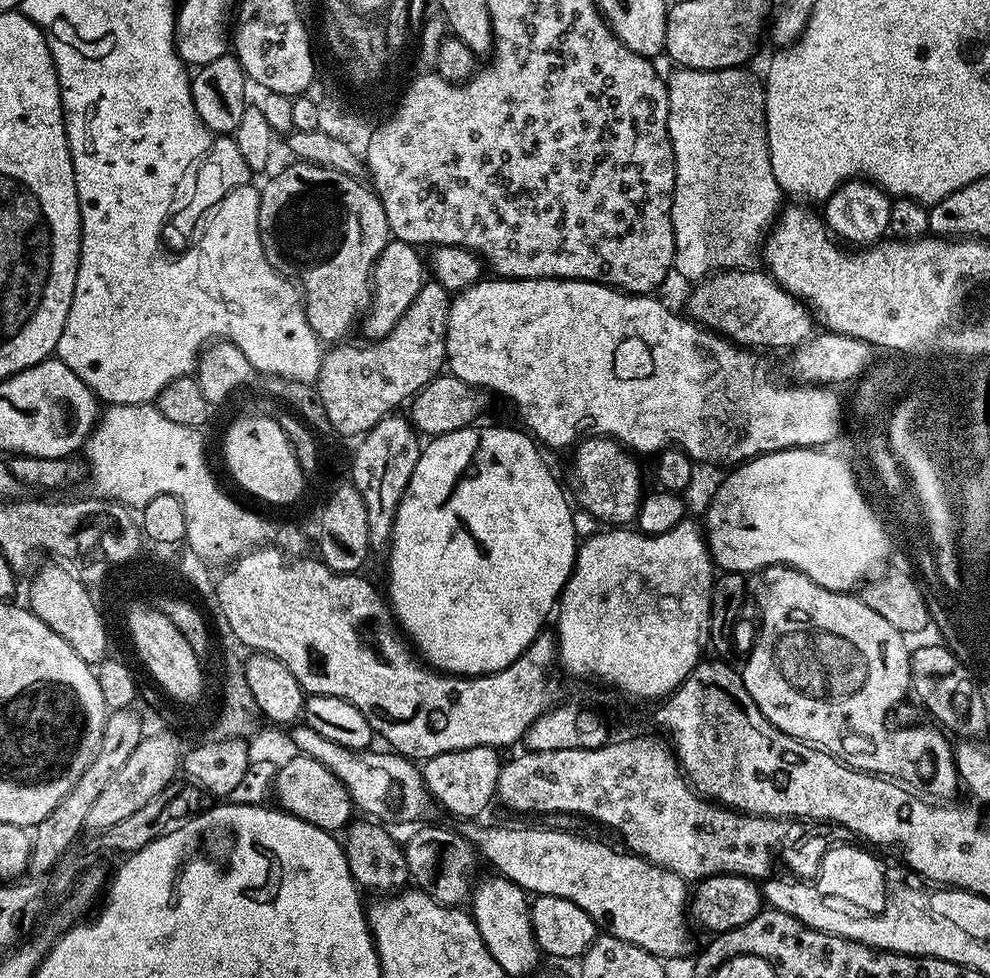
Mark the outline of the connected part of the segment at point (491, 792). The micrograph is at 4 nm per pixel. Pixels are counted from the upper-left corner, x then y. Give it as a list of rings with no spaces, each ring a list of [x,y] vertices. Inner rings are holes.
[[[478,746],[477,748],[467,748],[466,750],[454,750],[453,752],[443,752],[442,754],[438,754],[434,758],[430,758],[429,760],[423,761],[422,771],[424,773],[424,784],[428,788],[428,795],[432,797],[433,801],[437,805],[441,804],[442,807],[445,808],[446,811],[449,812],[452,816],[468,816],[464,818],[476,818],[480,811],[483,810],[484,807],[487,806],[488,803],[493,803],[496,787],[498,786],[498,774],[500,773],[500,765],[502,763],[501,753],[497,751],[495,748],[487,748],[486,746]]]

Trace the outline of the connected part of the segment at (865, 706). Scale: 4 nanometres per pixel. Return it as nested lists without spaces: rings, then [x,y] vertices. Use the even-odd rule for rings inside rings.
[[[774,564],[771,568],[765,568],[759,573],[760,579],[760,608],[764,611],[764,617],[760,620],[760,637],[756,640],[756,645],[752,648],[752,653],[748,656],[748,661],[742,667],[744,685],[754,698],[758,710],[772,725],[778,730],[782,730],[788,736],[793,736],[795,740],[803,740],[805,744],[812,745],[813,748],[820,748],[823,752],[828,752],[835,756],[837,760],[856,768],[860,772],[872,772],[875,776],[887,776],[889,780],[895,780],[907,786],[913,793],[924,798],[931,798],[940,802],[945,798],[952,798],[958,792],[958,777],[956,775],[956,758],[953,745],[948,745],[948,740],[935,727],[932,728],[888,728],[884,721],[884,715],[903,698],[909,695],[912,687],[912,661],[910,659],[910,644],[907,644],[905,633],[899,632],[882,614],[875,612],[869,604],[864,603],[859,595],[847,592],[831,592],[822,586],[818,586],[806,574],[802,574],[796,568],[790,568],[783,564]]]

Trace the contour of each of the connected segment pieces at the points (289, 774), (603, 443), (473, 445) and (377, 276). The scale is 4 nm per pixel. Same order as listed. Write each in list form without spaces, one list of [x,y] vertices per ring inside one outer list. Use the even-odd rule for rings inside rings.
[[[292,756],[284,764],[282,762],[276,772],[274,796],[279,800],[279,807],[333,834],[339,833],[339,828],[340,831],[347,829],[353,819],[354,805],[346,786],[342,786],[342,782],[338,782],[322,762],[314,762],[309,756]]]
[[[606,436],[585,438],[575,445],[572,456],[572,492],[575,503],[593,516],[597,522],[609,520],[609,525],[624,526],[637,519],[640,492],[640,464],[624,445]]]
[[[469,426],[469,427],[467,427],[467,428],[463,428],[463,429],[462,429],[462,430],[454,430],[454,431],[453,431],[453,432],[451,432],[451,433],[450,433],[450,434],[442,434],[442,435],[441,435],[441,436],[433,436],[433,437],[431,437],[431,439],[429,439],[429,440],[428,440],[428,441],[427,441],[427,443],[425,443],[425,444],[424,444],[424,445],[423,445],[423,447],[421,447],[421,450],[420,450],[420,457],[419,457],[419,458],[418,458],[418,466],[414,466],[414,474],[413,474],[413,475],[412,475],[412,477],[411,477],[411,478],[410,478],[410,482],[409,482],[409,483],[408,483],[408,489],[407,489],[407,490],[406,490],[406,491],[405,491],[405,492],[404,492],[404,497],[403,497],[403,498],[401,498],[401,500],[400,500],[400,505],[399,505],[399,506],[398,506],[398,510],[397,510],[397,511],[396,511],[396,521],[395,521],[395,522],[394,522],[394,526],[393,526],[393,527],[392,527],[392,539],[391,539],[391,541],[390,541],[390,547],[389,547],[389,548],[388,548],[388,549],[387,549],[387,552],[388,552],[388,551],[389,551],[389,552],[388,552],[388,592],[387,592],[387,588],[386,588],[386,601],[387,601],[387,604],[388,604],[388,606],[389,606],[389,608],[391,608],[391,609],[392,609],[392,614],[393,614],[393,617],[394,617],[394,619],[395,619],[395,621],[396,621],[396,623],[397,623],[397,625],[398,625],[398,627],[399,627],[399,629],[400,629],[400,631],[401,631],[401,633],[403,633],[403,635],[404,635],[404,636],[405,636],[405,637],[406,637],[406,639],[407,639],[407,641],[408,641],[408,643],[409,643],[409,645],[411,645],[411,647],[412,647],[412,648],[413,648],[413,649],[415,649],[415,651],[416,651],[416,652],[417,652],[417,653],[418,653],[418,656],[419,656],[419,659],[421,659],[421,660],[423,660],[423,661],[424,661],[424,663],[425,663],[425,664],[427,664],[427,665],[428,665],[428,667],[430,667],[430,668],[434,668],[434,669],[436,669],[436,671],[437,671],[437,672],[442,672],[442,673],[445,673],[445,674],[447,674],[447,675],[450,675],[450,676],[485,676],[485,675],[486,675],[486,674],[490,674],[490,673],[491,673],[491,672],[497,672],[497,671],[498,671],[498,670],[502,670],[502,669],[503,669],[503,668],[505,668],[505,667],[506,667],[506,666],[510,666],[510,665],[511,665],[511,664],[512,664],[512,663],[514,663],[514,661],[515,661],[515,660],[517,660],[517,659],[518,659],[518,657],[520,657],[520,656],[521,656],[521,655],[522,655],[522,653],[524,653],[524,651],[526,651],[526,650],[527,650],[527,648],[528,648],[528,647],[530,647],[530,646],[531,646],[531,644],[532,644],[532,641],[533,641],[533,640],[535,640],[535,639],[536,639],[536,637],[537,637],[537,636],[539,636],[539,635],[540,635],[540,633],[541,633],[541,631],[542,631],[542,629],[543,629],[543,628],[544,628],[544,627],[545,627],[545,625],[547,625],[547,624],[544,624],[544,623],[546,623],[546,622],[547,622],[547,620],[548,620],[548,623],[549,623],[549,620],[550,620],[550,617],[551,617],[551,616],[552,616],[552,615],[553,615],[553,612],[554,612],[554,609],[555,609],[555,608],[556,608],[556,607],[557,607],[557,604],[558,604],[558,601],[559,601],[559,598],[560,598],[560,594],[561,594],[561,592],[563,592],[563,590],[564,590],[564,584],[565,584],[565,583],[566,583],[566,582],[567,582],[567,581],[568,581],[568,579],[569,579],[569,578],[570,578],[570,574],[571,574],[571,573],[572,573],[572,567],[573,567],[573,566],[574,566],[574,562],[575,562],[575,561],[576,561],[576,550],[577,550],[577,547],[578,547],[578,537],[577,537],[577,535],[576,535],[576,532],[575,532],[575,530],[574,530],[574,522],[573,522],[573,521],[572,521],[572,513],[573,513],[573,511],[574,511],[574,508],[573,508],[573,505],[572,505],[572,504],[571,504],[571,503],[570,503],[570,500],[569,500],[569,497],[568,497],[568,496],[567,496],[567,495],[566,495],[566,492],[565,492],[565,496],[566,496],[566,497],[564,497],[564,492],[563,492],[563,490],[562,490],[562,489],[560,489],[560,484],[559,484],[559,482],[558,482],[558,481],[556,481],[556,480],[555,480],[555,478],[554,478],[554,477],[552,477],[552,472],[551,472],[551,470],[550,470],[550,469],[548,469],[548,464],[547,464],[547,462],[546,462],[546,461],[544,461],[544,460],[543,460],[543,458],[542,458],[542,457],[540,457],[540,452],[541,452],[541,449],[540,449],[540,448],[539,448],[539,447],[538,447],[538,444],[537,444],[537,441],[536,441],[536,440],[535,440],[535,439],[533,439],[533,437],[532,437],[532,436],[531,436],[531,435],[529,435],[529,433],[528,433],[528,432],[527,432],[527,431],[524,431],[524,430],[521,430],[521,429],[520,429],[520,428],[519,428],[519,427],[516,427],[516,428],[517,428],[517,429],[516,429],[516,428],[480,428],[480,427],[481,427],[481,426]]]
[[[395,238],[389,239],[387,246],[378,254],[376,264],[372,268],[372,295],[370,303],[363,313],[362,323],[359,325],[360,332],[364,335],[365,341],[380,340],[406,314],[410,308],[410,302],[418,298],[418,290],[426,283],[426,268],[422,261],[422,256],[418,253],[417,245],[407,244],[404,240]],[[364,320],[364,325],[363,324]]]

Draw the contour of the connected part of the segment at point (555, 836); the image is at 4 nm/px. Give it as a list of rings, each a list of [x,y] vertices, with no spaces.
[[[480,822],[465,823],[468,825],[462,828],[464,839],[476,849],[479,859],[483,863],[485,860],[492,867],[489,869],[514,882],[524,889],[525,893],[566,898],[574,902],[574,906],[582,906],[582,910],[586,910],[586,914],[590,914],[590,918],[596,923],[597,929],[603,930],[609,936],[622,938],[665,962],[687,954],[688,947],[692,944],[692,936],[688,933],[690,888],[684,877],[650,863],[643,856],[621,850],[619,847],[611,848],[600,840],[587,840],[584,836],[576,836],[575,831],[543,826],[507,828],[504,824],[476,823]]]

